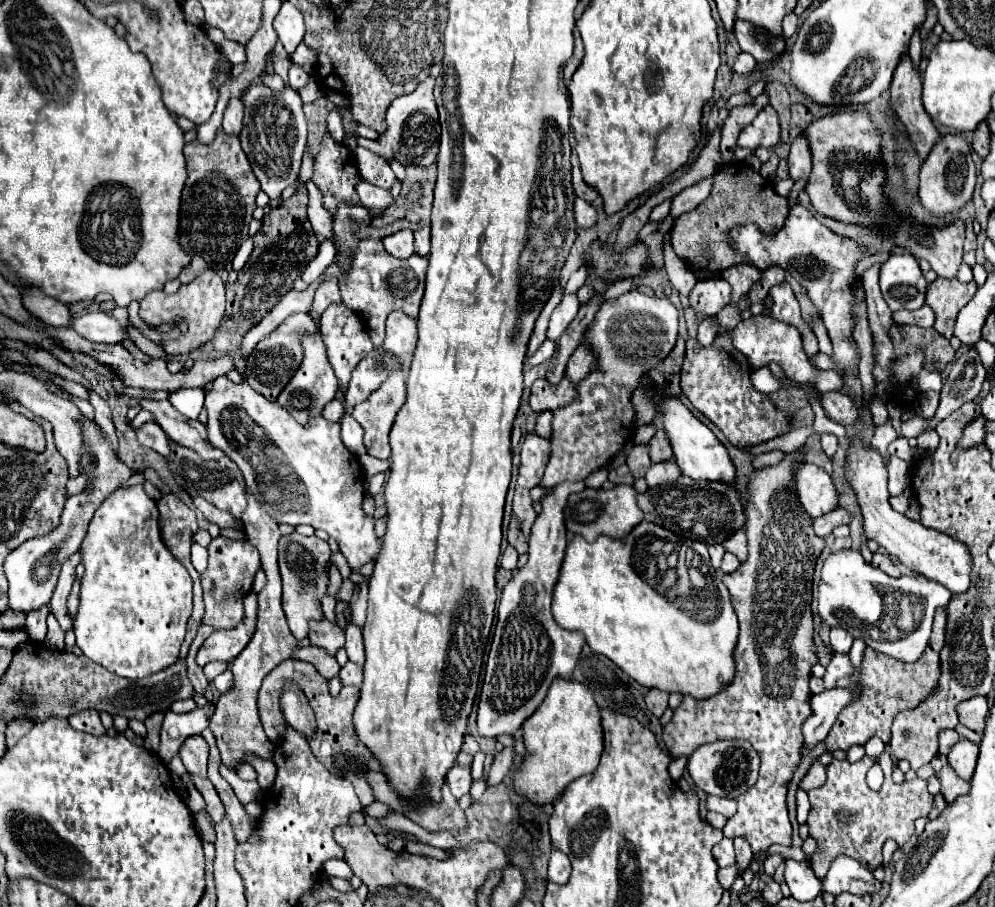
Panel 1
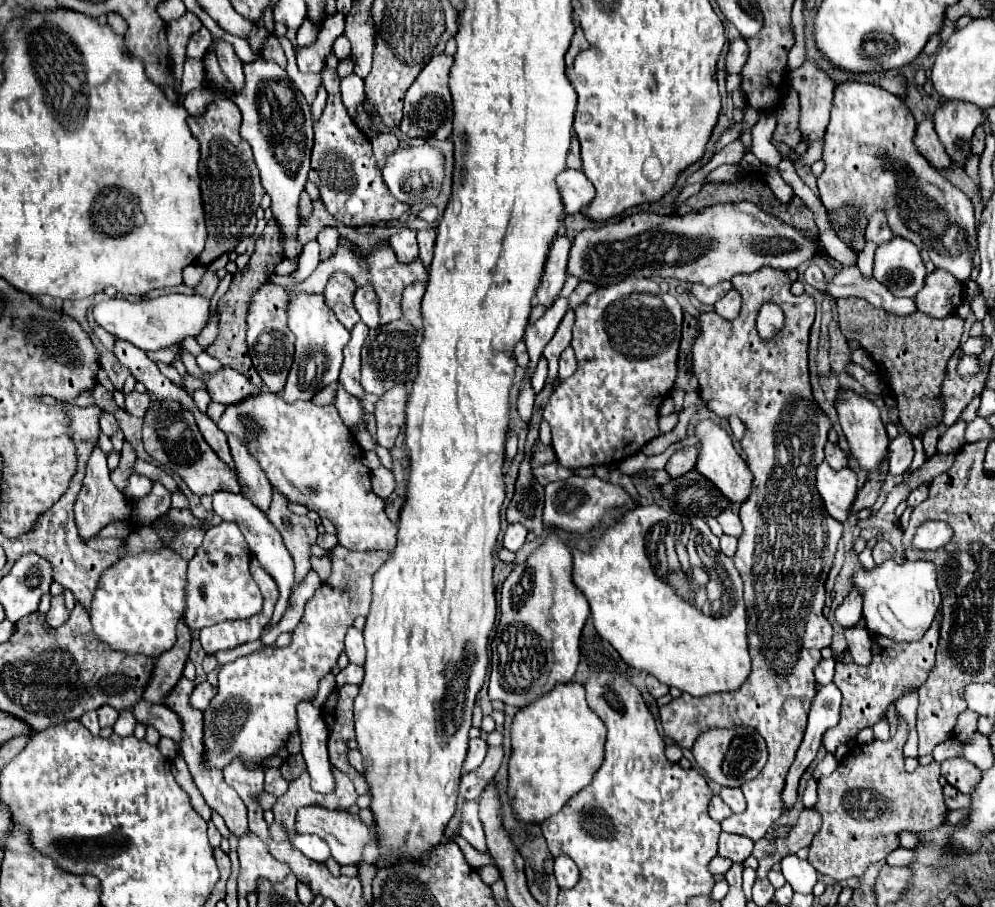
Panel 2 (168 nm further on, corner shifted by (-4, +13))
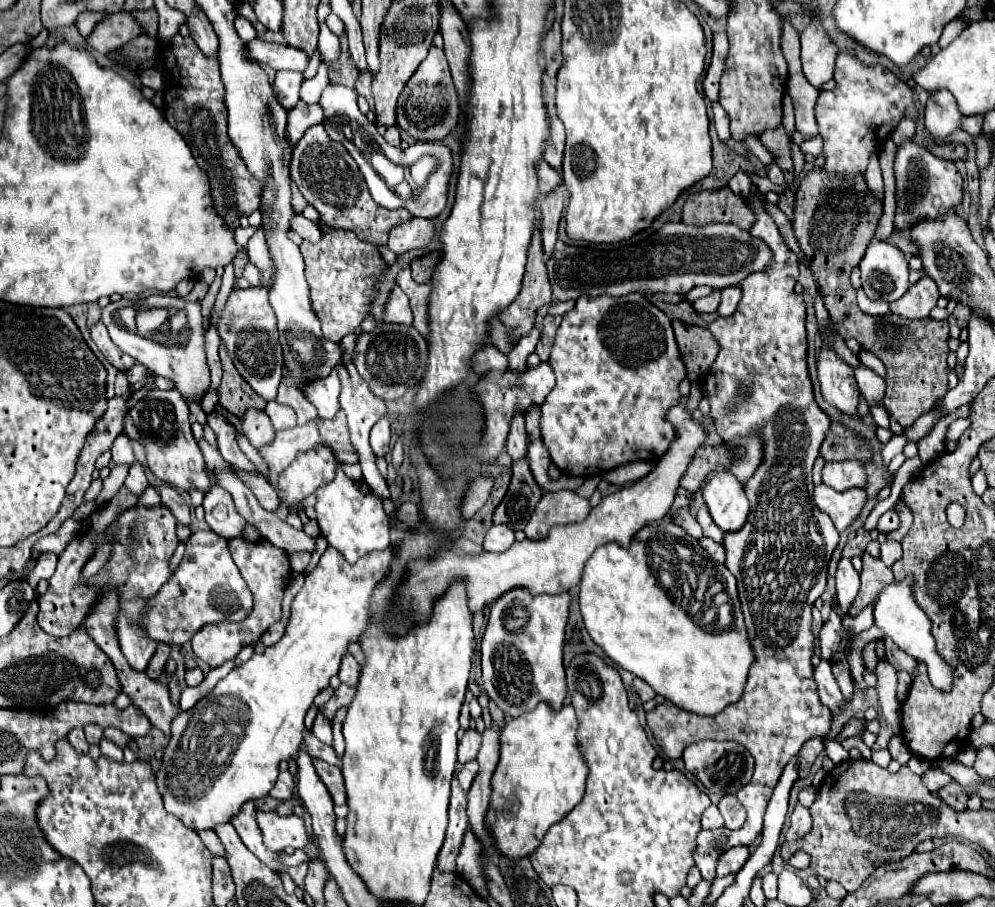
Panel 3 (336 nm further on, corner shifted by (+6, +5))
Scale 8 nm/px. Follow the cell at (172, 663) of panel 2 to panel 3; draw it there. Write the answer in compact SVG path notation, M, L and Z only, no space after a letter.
M163 643L157 645L157 651L155 651L155 655L151 657L151 661L149 661L149 665L147 665L147 675L149 675L151 679L159 677L159 675L165 671L165 663L167 663L167 659L169 659L169 653L171 653L171 647L169 647L169 645L163 645Z

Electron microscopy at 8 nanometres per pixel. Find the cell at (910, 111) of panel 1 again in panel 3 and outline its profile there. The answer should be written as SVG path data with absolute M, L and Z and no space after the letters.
M905 141L895 157L895 179L897 179L897 211L895 229L909 229L919 219L939 219L955 211L963 199L963 179L953 161L945 161L929 153L925 147Z

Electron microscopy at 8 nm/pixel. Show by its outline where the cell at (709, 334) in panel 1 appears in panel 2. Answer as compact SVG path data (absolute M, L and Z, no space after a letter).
M731 289L723 299L719 299L719 303L713 305L715 313L721 315L723 319L735 319L739 315L739 307L741 307L741 297L735 289Z

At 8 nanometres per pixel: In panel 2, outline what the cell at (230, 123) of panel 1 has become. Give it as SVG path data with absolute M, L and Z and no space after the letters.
M223 41L217 43L215 53L217 53L217 59L219 59L219 67L221 67L221 71L225 73L227 81L229 81L229 85L231 85L233 95L239 95L239 91L243 89L243 83L245 83L243 63L241 63L239 57L235 55L233 47L227 45L227 43L223 43Z

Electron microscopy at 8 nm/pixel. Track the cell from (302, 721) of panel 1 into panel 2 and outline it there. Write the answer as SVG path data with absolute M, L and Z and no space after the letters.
M303 701L297 705L297 721L303 747L301 753L311 775L311 787L317 793L331 793L333 775L327 757L327 727L321 711L311 701Z

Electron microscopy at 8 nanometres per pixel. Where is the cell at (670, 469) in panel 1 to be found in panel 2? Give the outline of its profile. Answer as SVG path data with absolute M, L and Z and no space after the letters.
M695 447L679 449L669 457L669 461L665 465L665 471L671 477L679 477L679 475L685 475L687 471L691 471L695 467L695 461L697 461L697 449Z

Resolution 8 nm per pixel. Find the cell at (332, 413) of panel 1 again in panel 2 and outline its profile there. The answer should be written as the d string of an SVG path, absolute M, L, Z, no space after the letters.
M325 387L323 391L319 391L315 397L313 397L313 403L315 405L331 405L335 403L335 387Z

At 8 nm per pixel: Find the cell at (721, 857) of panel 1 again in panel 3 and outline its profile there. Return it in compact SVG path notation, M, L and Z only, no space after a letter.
M731 847L731 849L727 849L717 861L717 877L737 873L745 865L745 859L749 859L749 855L751 855L749 847Z

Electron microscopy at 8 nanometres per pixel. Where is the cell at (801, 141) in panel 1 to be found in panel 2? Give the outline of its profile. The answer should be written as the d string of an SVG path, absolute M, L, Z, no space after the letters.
M807 61L799 69L793 69L789 73L789 83L799 93L801 141L811 147L825 135L835 85L813 61Z

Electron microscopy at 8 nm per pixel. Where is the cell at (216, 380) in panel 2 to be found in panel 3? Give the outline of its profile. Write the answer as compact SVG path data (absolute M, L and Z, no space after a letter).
M249 409L241 423L243 423L243 433L245 433L245 437L249 439L249 443L251 443L255 449L259 449L259 447L263 447L265 443L271 443L271 441L273 441L275 429L273 429L273 425L271 425L271 421L269 421L269 417L267 417L265 413Z

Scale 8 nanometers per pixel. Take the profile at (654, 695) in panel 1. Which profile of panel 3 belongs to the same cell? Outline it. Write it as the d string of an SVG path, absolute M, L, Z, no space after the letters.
M635 677L635 679L633 679L633 687L635 687L635 691L637 691L637 695L639 695L639 699L641 699L641 701L649 701L649 699L653 699L653 697L655 697L653 689L651 689L643 679L639 679L639 677Z

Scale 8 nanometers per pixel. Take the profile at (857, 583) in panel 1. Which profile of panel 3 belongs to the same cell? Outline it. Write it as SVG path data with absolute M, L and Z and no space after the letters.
M907 577L901 583L891 583L887 585L875 603L875 625L883 629L887 637L891 637L907 655L911 655L917 663L923 663L927 667L927 675L933 687L939 687L939 691L951 691L953 685L953 669L949 663L939 655L935 647L935 639L931 635L931 621L925 617L925 613L919 609L913 597L913 577Z

